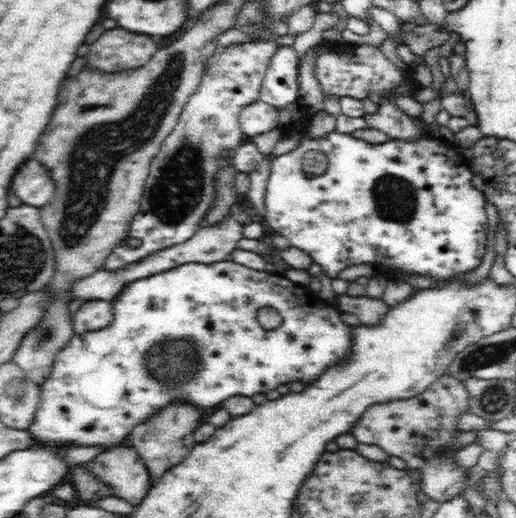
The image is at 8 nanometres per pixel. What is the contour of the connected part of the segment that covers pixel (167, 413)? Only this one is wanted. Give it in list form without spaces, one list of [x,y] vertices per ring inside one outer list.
[[[172,401],[152,415],[152,418],[140,422],[132,429],[129,439],[150,471],[150,486],[155,485],[168,469],[176,466],[197,444],[192,436],[201,422],[200,414],[202,409],[192,403]]]

